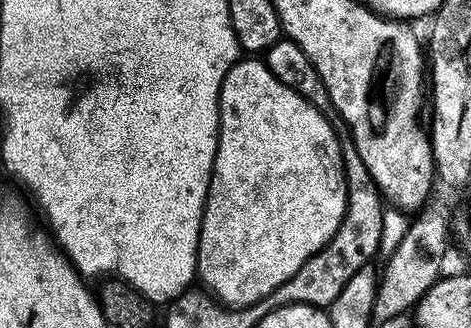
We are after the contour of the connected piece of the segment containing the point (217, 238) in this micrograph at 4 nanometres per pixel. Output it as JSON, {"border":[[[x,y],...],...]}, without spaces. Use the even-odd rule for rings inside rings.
{"border":[[[255,56],[240,57],[239,61],[234,62],[229,68],[229,72],[225,72],[225,80],[221,84],[219,143],[215,153],[215,163],[211,169],[207,202],[203,206],[195,272],[198,281],[200,283],[203,281],[202,289],[210,294],[216,302],[228,308],[252,306],[265,296],[269,296],[281,284],[285,284],[285,280],[292,278],[322,246],[326,246],[327,241],[334,236],[337,228],[343,223],[343,217],[347,211],[347,177],[343,175],[344,147],[339,146],[339,138],[335,135],[330,120],[309,99],[302,98],[295,89],[294,85],[277,80],[277,76],[273,76],[273,72],[267,67],[266,61]]]}

